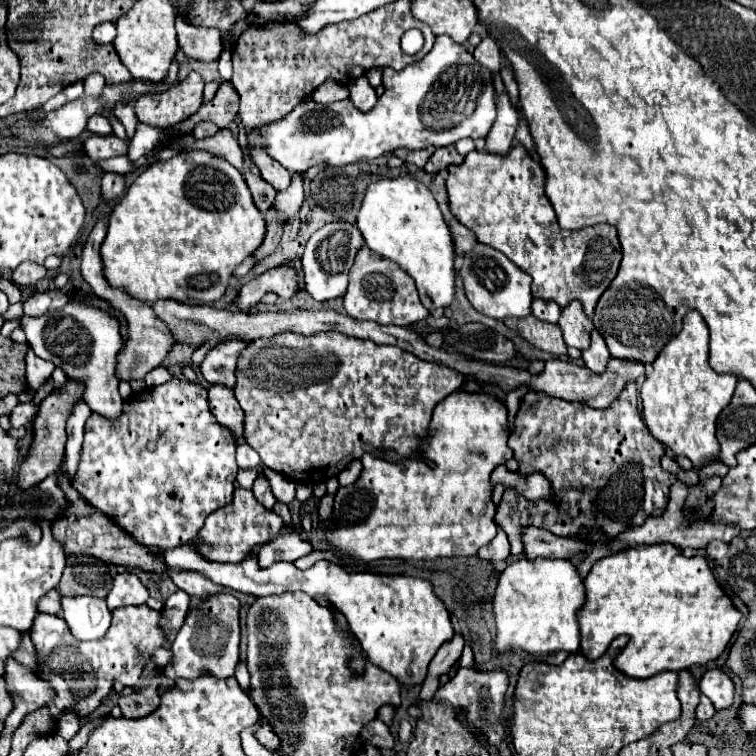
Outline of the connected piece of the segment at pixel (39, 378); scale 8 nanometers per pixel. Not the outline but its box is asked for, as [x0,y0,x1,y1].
[26,350,54,386]

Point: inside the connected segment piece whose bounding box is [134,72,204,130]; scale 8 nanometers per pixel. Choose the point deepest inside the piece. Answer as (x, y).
(182, 100)

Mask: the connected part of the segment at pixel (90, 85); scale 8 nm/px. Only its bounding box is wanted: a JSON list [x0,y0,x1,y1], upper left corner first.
[84,74,106,96]

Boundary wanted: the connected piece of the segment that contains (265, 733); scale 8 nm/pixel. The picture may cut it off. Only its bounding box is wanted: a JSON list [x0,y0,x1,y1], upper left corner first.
[254,724,280,750]

